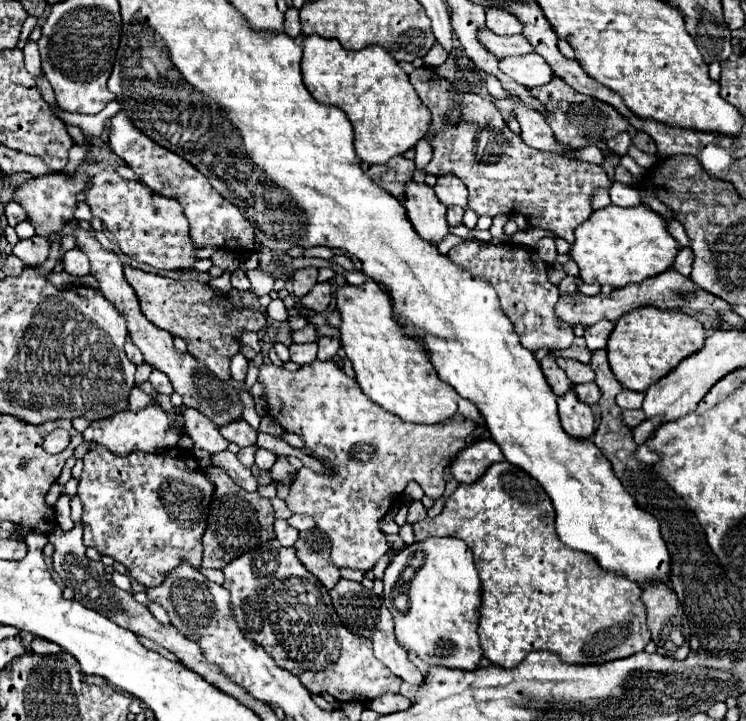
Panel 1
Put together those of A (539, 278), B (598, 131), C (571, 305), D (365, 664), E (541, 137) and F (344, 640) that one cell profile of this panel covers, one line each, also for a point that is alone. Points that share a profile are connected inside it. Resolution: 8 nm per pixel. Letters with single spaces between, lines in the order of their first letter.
A
B
C
D F
E

